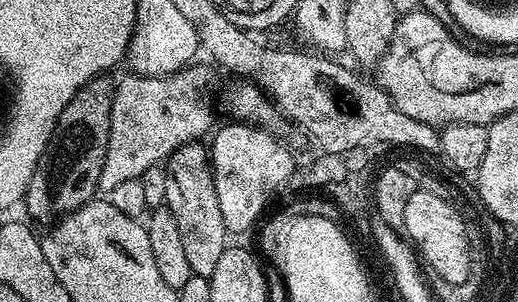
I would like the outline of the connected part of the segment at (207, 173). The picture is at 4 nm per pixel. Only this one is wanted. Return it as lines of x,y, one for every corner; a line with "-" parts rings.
191,141
188,145
181,146
173,156
165,162
167,171
165,208
177,219
177,228
181,235
181,244
186,257
189,258
189,267
196,277
210,279
213,271
217,271
217,259
221,259
223,252
229,247
229,234
225,227
225,219
221,219
221,203
217,203
217,191
211,174
211,158
206,144

